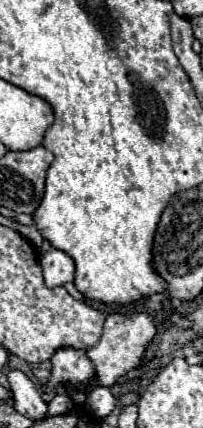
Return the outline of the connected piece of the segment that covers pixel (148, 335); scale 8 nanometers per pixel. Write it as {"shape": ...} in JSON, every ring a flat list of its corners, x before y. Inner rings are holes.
{"shape":[[137,311,137,313,111,313,105,321,105,329,101,335,101,341,87,351,89,359,95,363,97,367,97,387,111,387,121,375,125,375,127,371,131,371,133,367,141,365,145,351,149,347,149,343,153,341,157,333,155,327,155,319,145,313,145,311]]}

